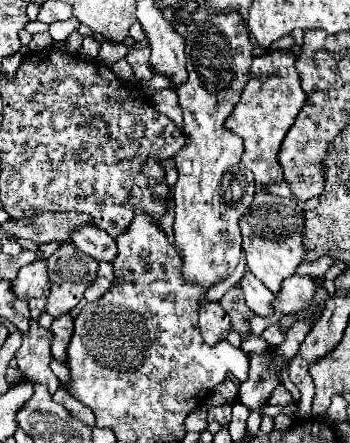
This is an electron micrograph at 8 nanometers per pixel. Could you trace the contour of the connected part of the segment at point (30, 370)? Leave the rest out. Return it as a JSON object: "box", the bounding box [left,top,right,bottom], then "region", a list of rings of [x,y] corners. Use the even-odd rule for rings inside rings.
{"box":[16,321,60,395],"region":[[[32,321],[30,331],[22,335],[22,347],[16,351],[16,361],[26,379],[46,383],[50,395],[54,395],[60,387],[60,381],[50,369],[50,339],[52,333],[48,329],[42,329],[38,321]]]}

